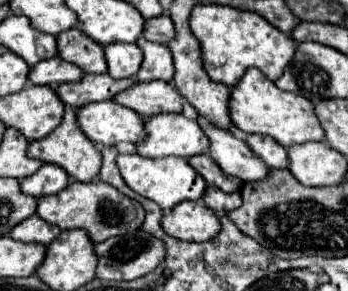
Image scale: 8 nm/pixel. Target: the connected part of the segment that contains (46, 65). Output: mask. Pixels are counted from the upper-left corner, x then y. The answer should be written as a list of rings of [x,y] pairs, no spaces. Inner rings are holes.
[[[55,56],[55,58],[43,60],[35,68],[31,68],[29,80],[33,84],[49,84],[49,86],[55,86],[55,84],[63,84],[63,82],[81,80],[83,76],[85,76],[85,72],[79,66],[69,64],[61,56]]]

